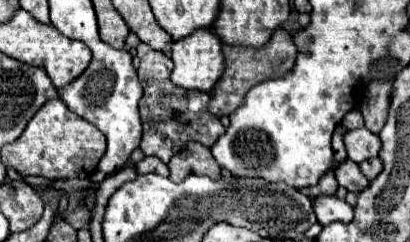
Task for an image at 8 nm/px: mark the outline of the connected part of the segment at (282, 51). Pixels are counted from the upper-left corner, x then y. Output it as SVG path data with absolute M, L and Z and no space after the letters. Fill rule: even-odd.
M275 30L273 38L269 40L267 46L263 48L245 48L245 46L227 46L223 44L223 56L225 56L225 72L211 90L211 100L209 100L209 110L215 116L229 116L233 114L245 100L245 94L259 82L265 82L269 78L279 78L285 76L291 66L295 64L297 58L297 48L291 40L291 34L285 30Z

